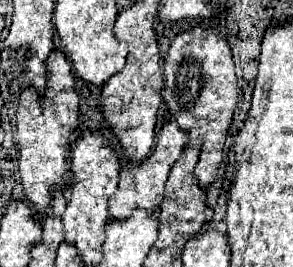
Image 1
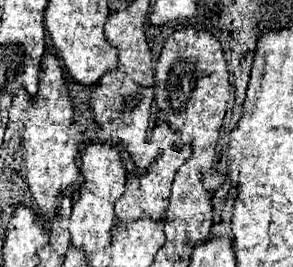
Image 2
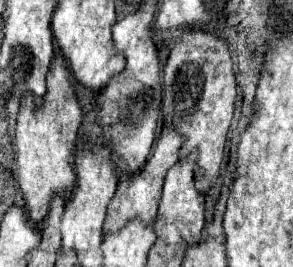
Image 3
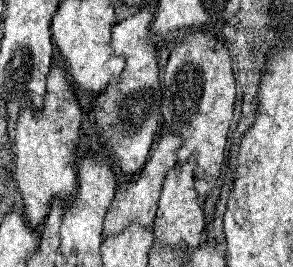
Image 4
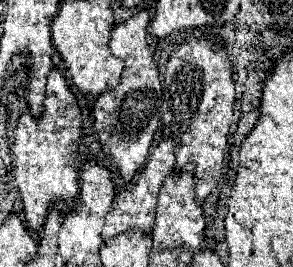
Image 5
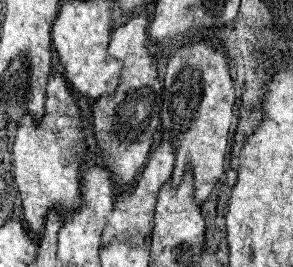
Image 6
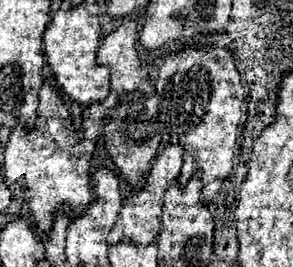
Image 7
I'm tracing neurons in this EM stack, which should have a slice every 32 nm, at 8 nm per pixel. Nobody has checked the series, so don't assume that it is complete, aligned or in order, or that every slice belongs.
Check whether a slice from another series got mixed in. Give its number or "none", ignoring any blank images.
none

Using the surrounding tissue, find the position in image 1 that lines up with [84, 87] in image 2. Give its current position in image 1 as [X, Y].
[92, 88]

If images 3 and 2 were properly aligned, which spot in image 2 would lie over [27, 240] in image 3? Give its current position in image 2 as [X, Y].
[35, 241]

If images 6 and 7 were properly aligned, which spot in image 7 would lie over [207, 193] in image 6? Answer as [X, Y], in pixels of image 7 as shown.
[216, 189]

